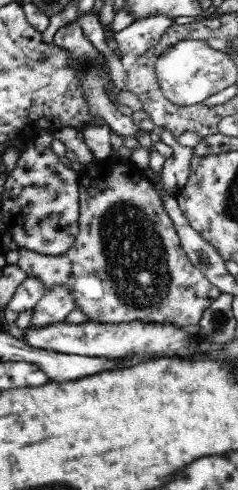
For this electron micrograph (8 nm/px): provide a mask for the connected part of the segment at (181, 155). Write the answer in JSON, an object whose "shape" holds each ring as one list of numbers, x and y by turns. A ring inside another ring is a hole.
{"shape":[[158,128,162,142,172,147,173,153,166,158,159,172,160,182,167,194,176,197,188,182,193,149,179,145,169,128]]}

